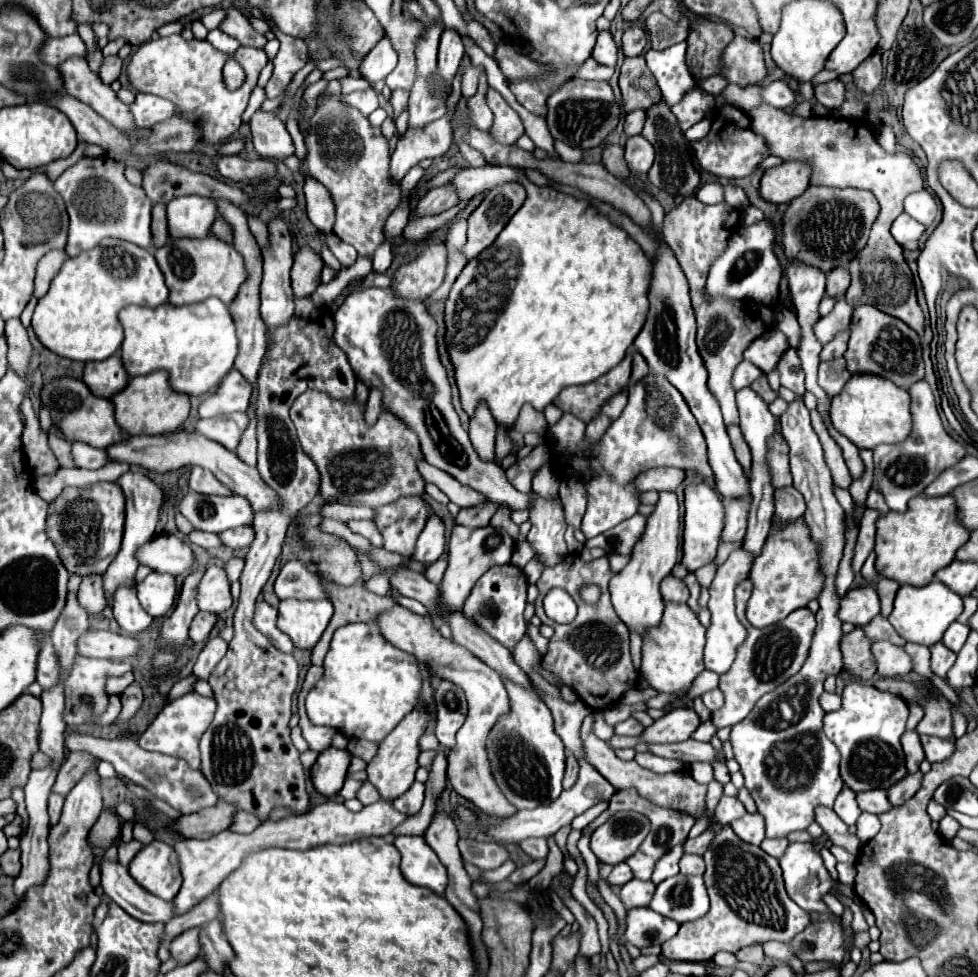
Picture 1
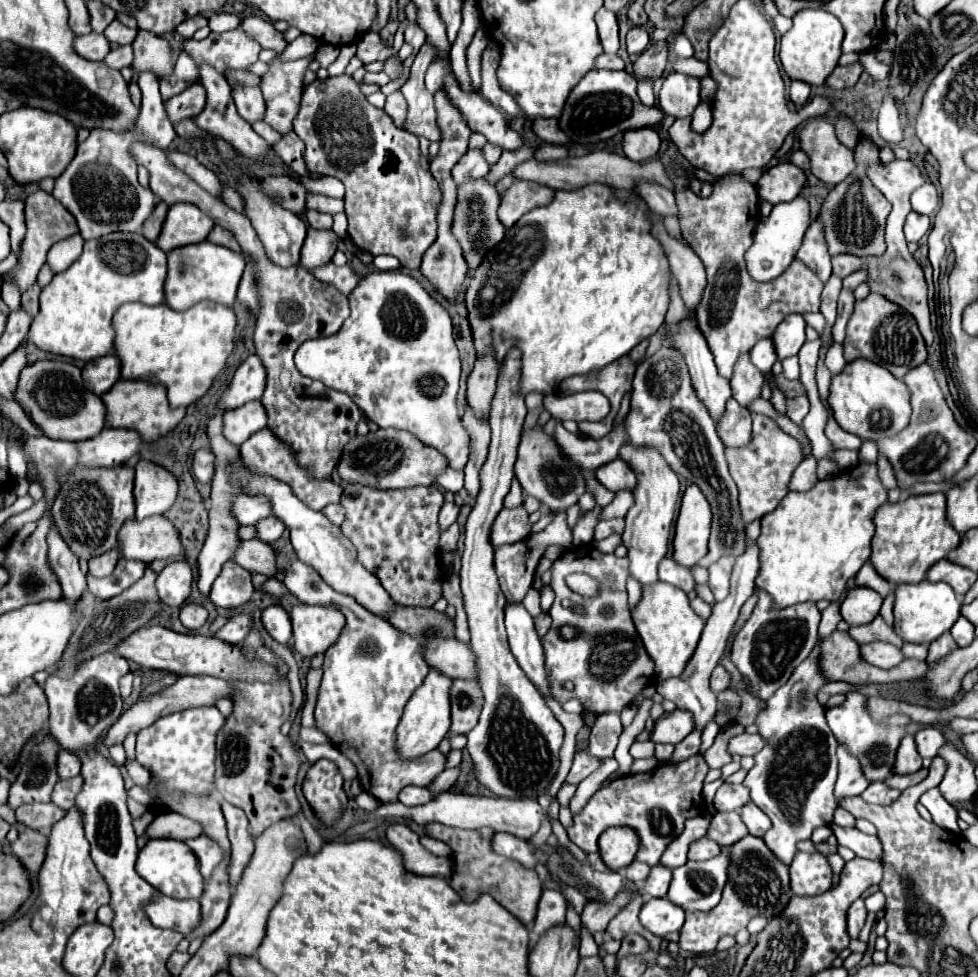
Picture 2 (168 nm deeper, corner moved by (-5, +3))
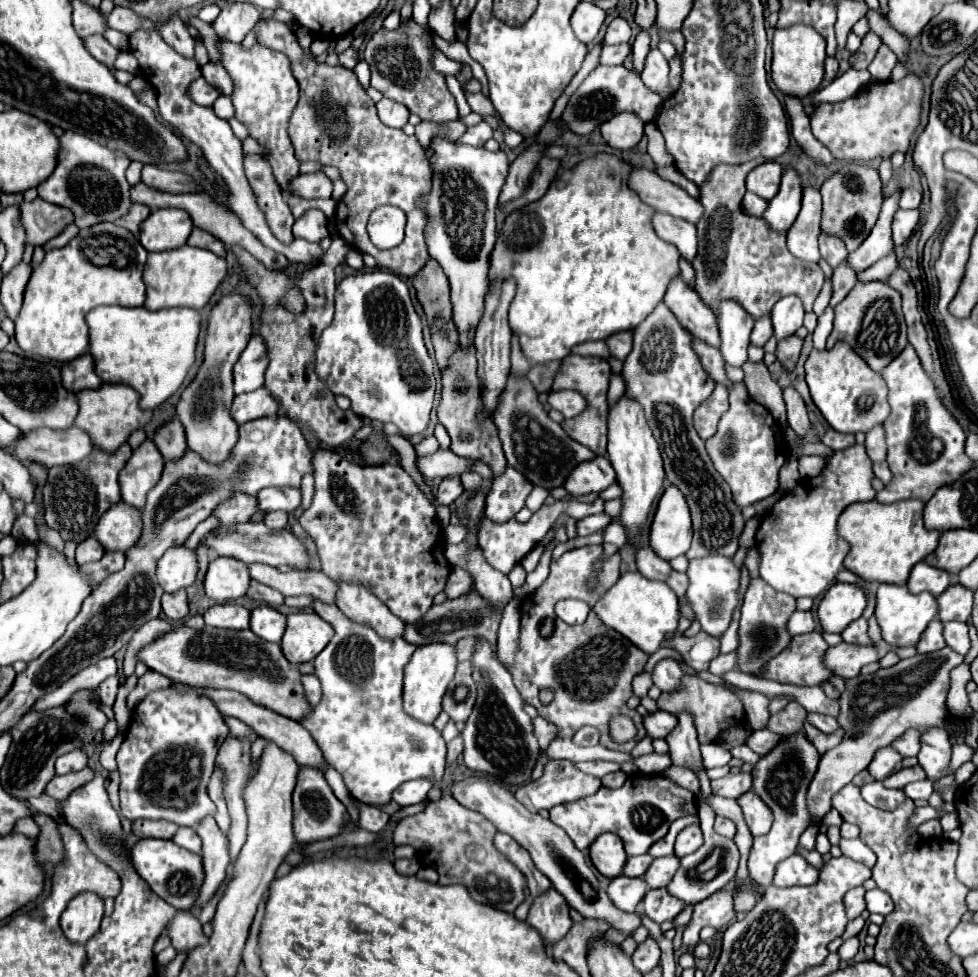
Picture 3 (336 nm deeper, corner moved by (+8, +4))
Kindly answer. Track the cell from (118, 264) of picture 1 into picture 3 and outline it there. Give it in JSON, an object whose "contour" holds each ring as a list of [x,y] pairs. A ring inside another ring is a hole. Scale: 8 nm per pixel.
{"contour":[[[102,222],[92,228],[84,228],[72,238],[64,248],[54,248],[46,252],[44,262],[32,270],[30,282],[24,292],[24,306],[16,318],[16,342],[22,350],[34,352],[48,360],[68,362],[76,356],[88,352],[90,334],[86,326],[86,314],[100,304],[120,304],[120,306],[142,306],[146,300],[146,286],[142,282],[142,270],[148,252],[140,240],[122,226],[112,222]]]}

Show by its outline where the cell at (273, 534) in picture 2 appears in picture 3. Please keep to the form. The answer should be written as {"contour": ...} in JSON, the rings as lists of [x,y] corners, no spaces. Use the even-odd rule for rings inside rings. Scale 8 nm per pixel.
{"contour":[[[268,512],[262,522],[272,530],[282,530],[288,522],[288,514],[286,512]]]}

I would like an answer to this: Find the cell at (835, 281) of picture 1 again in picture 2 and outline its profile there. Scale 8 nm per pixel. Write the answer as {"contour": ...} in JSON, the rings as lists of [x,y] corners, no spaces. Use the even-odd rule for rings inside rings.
{"contour":[[[841,253],[841,255],[833,257],[833,275],[837,275],[837,277],[847,277],[847,275],[855,273],[861,267],[863,267],[863,261],[855,255]]]}

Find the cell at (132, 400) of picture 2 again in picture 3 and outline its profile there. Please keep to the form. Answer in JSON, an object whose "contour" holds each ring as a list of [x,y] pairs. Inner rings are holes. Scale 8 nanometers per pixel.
{"contour":[[[102,384],[96,390],[84,390],[76,396],[80,400],[80,412],[74,420],[74,426],[88,432],[94,446],[106,452],[114,452],[116,448],[120,448],[120,444],[124,444],[136,428],[142,428],[152,418],[150,410],[140,408],[138,392],[134,392],[126,384]]]}

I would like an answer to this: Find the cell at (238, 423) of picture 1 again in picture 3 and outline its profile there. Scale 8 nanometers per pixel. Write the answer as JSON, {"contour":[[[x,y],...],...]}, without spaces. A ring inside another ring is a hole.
{"contour":[[[258,388],[256,392],[238,394],[232,402],[230,414],[236,424],[244,424],[264,416],[276,416],[276,402],[268,392],[264,392],[264,388]]]}

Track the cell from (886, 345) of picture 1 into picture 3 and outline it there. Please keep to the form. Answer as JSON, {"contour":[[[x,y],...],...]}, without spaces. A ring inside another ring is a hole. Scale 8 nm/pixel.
{"contour":[[[884,282],[856,284],[852,292],[834,308],[834,328],[828,336],[828,348],[836,342],[850,344],[860,358],[868,362],[874,372],[882,372],[906,346],[906,322],[900,306],[900,294]]]}

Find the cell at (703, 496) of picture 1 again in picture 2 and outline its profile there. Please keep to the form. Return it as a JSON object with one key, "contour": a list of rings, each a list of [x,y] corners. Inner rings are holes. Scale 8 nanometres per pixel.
{"contour":[[[689,485],[681,499],[673,537],[673,559],[683,567],[693,567],[707,553],[711,531],[711,509],[697,485]]]}

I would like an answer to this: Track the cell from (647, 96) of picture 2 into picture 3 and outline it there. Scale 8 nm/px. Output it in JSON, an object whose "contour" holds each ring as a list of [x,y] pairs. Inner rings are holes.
{"contour":[[[640,30],[640,34],[634,40],[634,48],[632,48],[632,72],[640,74],[644,68],[644,58],[650,52],[650,34],[646,30]]]}

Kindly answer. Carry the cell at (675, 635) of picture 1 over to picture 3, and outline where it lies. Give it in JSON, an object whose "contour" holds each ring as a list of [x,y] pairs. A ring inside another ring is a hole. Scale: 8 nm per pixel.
{"contour":[[[640,572],[622,574],[594,608],[606,626],[626,636],[634,646],[638,646],[646,654],[654,654],[662,646],[666,636],[676,634],[678,630],[680,610],[676,594],[666,584],[640,576]]]}

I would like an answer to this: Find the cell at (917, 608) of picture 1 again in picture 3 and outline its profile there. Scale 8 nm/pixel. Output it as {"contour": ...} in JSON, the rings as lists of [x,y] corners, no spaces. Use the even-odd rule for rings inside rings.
{"contour":[[[880,584],[874,614],[882,628],[882,638],[890,646],[914,646],[920,640],[920,634],[926,630],[926,626],[938,616],[938,600],[930,592],[912,594],[908,586]]]}

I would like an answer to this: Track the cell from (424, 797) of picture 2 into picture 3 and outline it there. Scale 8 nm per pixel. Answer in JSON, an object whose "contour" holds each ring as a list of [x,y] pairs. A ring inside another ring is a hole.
{"contour":[[[428,780],[404,782],[400,788],[396,788],[396,792],[392,792],[392,800],[394,800],[400,808],[412,806],[412,804],[418,804],[418,802],[426,800],[430,788],[432,788],[432,784],[430,784]]]}

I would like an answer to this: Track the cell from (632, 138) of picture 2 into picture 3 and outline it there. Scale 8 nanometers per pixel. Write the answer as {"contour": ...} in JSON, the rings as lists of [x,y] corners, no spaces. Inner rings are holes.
{"contour":[[[620,114],[600,126],[604,140],[616,150],[634,148],[644,136],[644,122],[634,114]]]}

